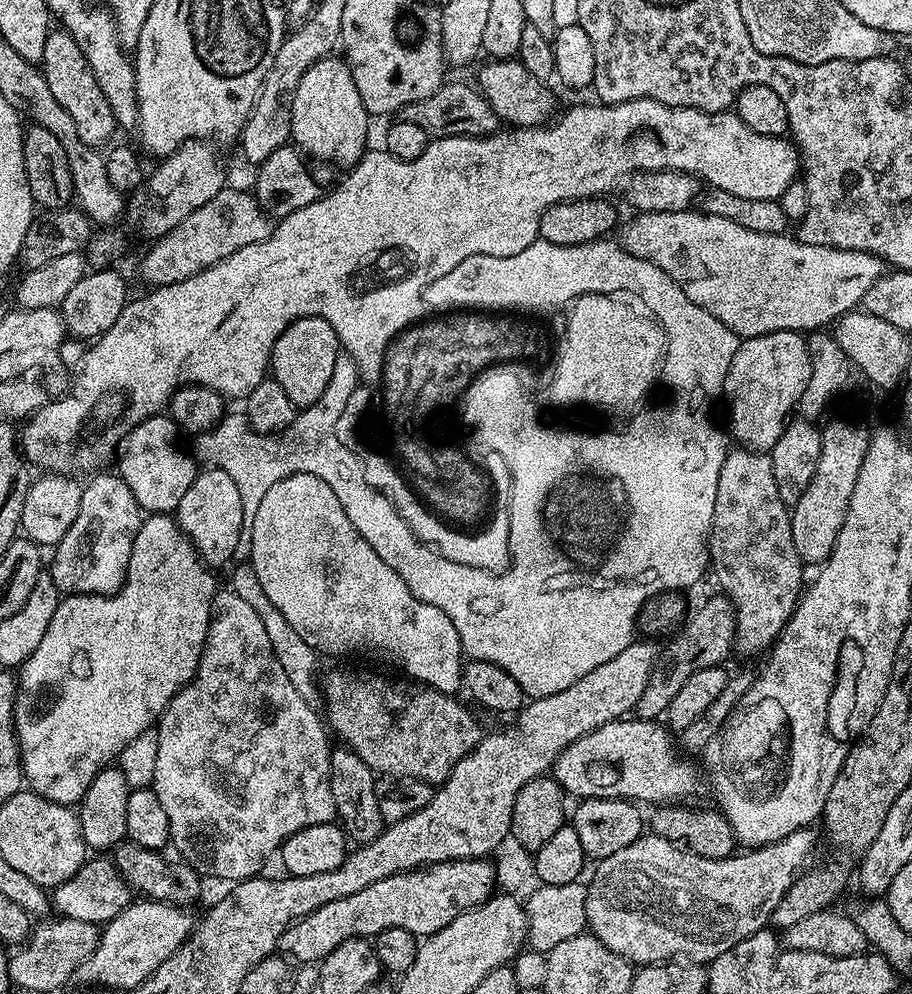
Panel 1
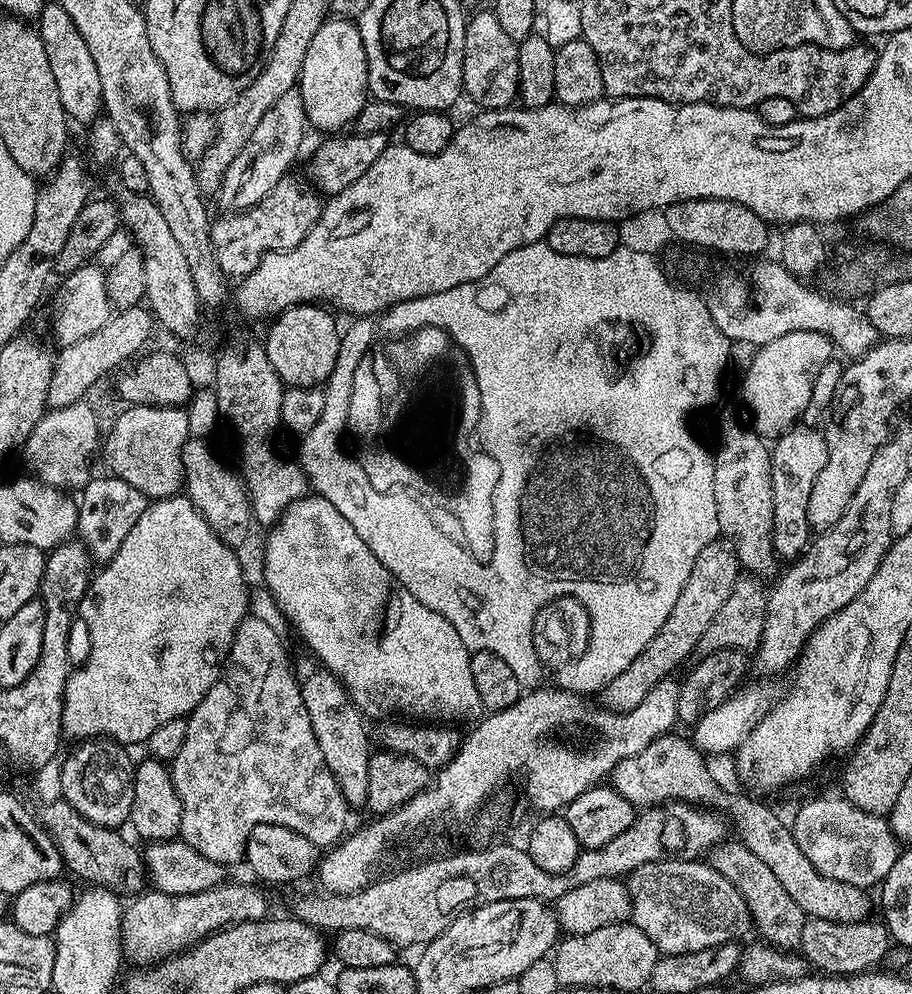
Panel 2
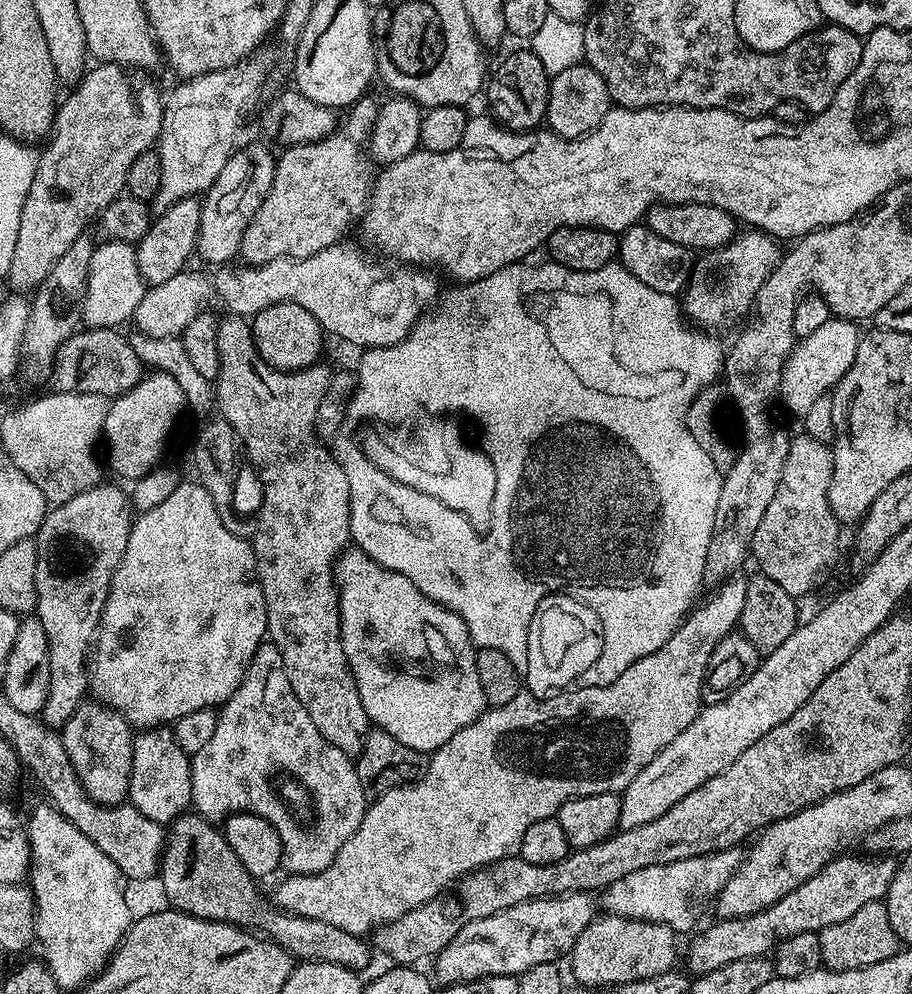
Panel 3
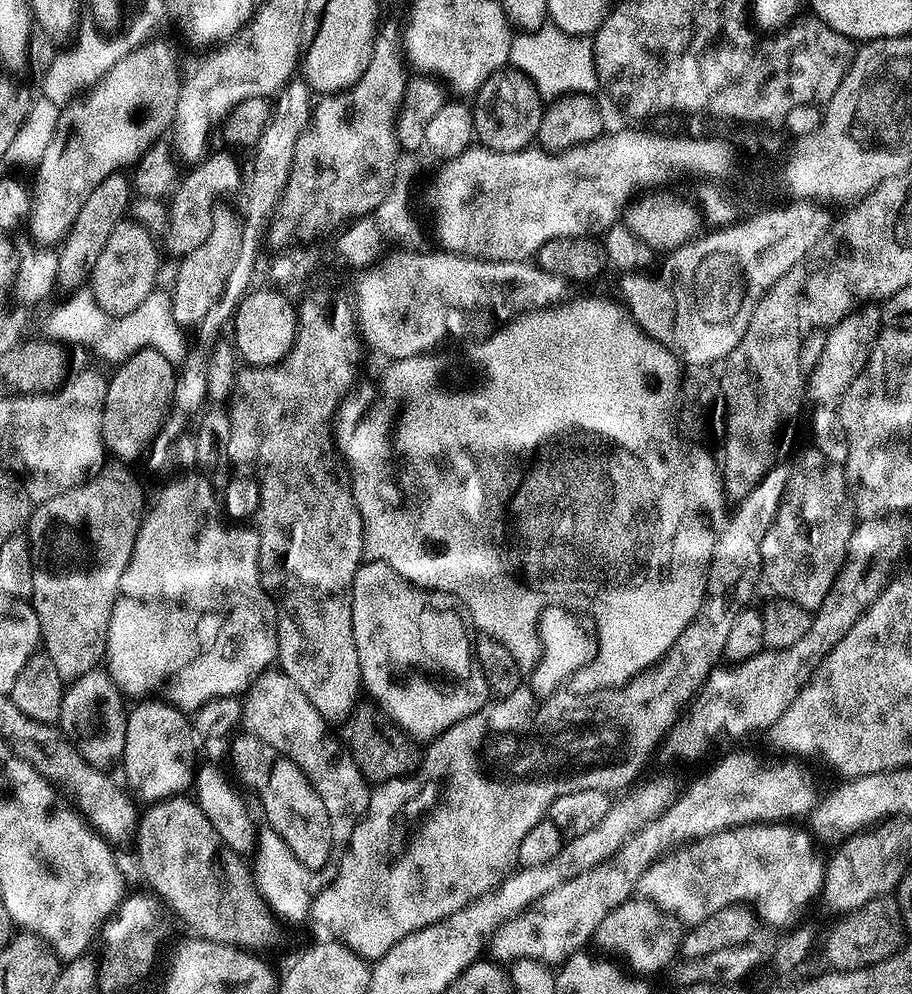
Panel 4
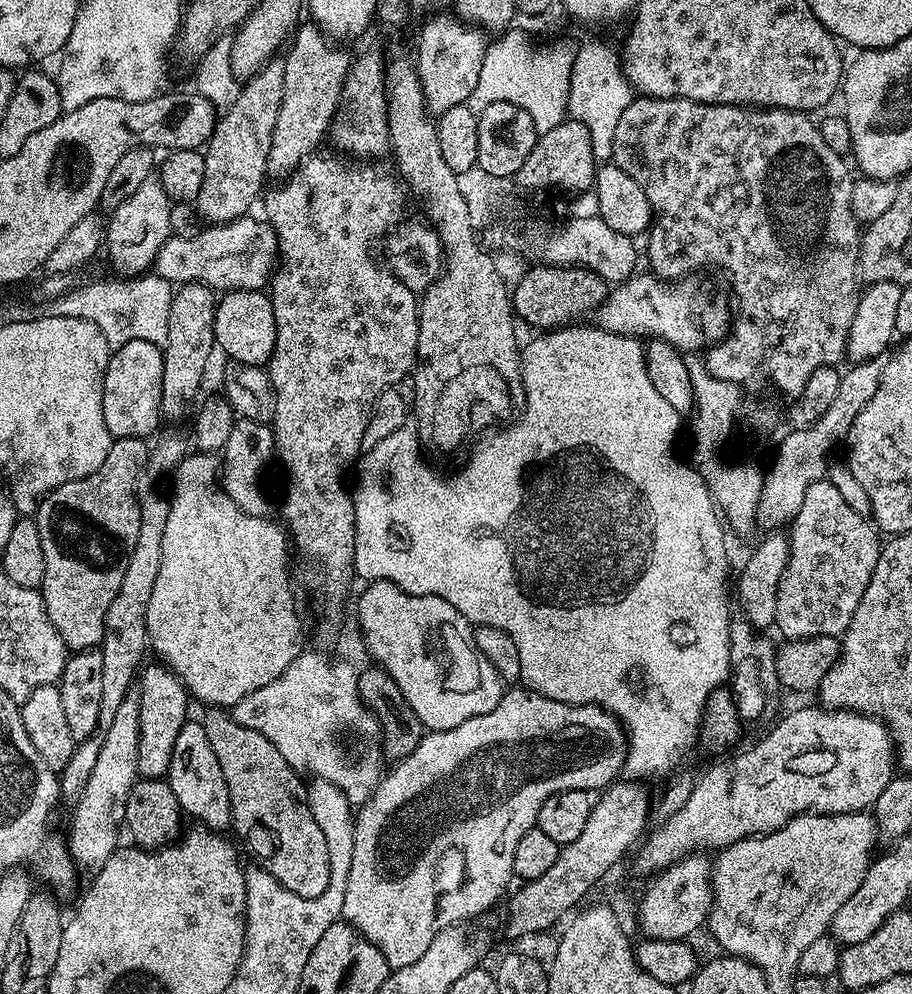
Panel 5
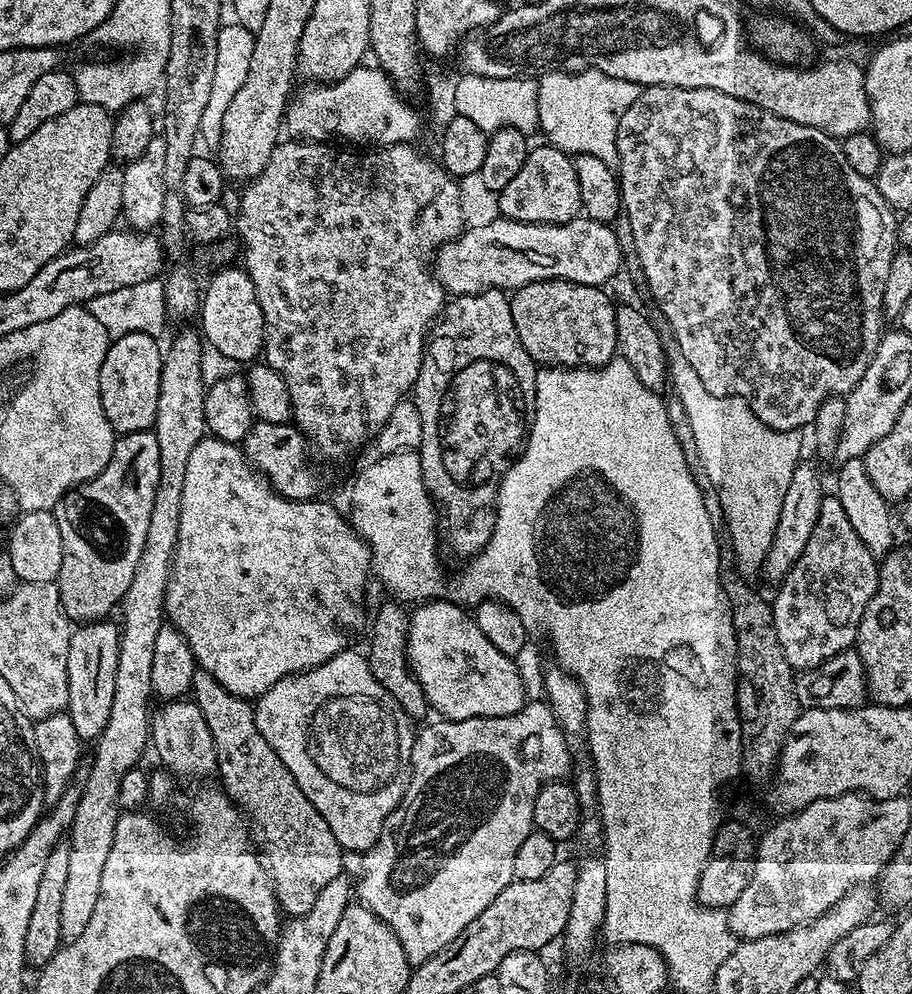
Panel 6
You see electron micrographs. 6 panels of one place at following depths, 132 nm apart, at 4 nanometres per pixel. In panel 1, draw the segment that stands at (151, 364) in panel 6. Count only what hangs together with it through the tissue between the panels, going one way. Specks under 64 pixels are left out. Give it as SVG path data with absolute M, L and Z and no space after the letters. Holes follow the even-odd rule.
M147 416L141 424L134 426L134 430L130 430L119 449L118 474L126 486L130 486L130 494L134 494L138 506L145 513L175 513L178 502L182 502L186 490L190 490L190 482L194 482L198 471L197 461L176 445L176 436L178 429L171 416Z

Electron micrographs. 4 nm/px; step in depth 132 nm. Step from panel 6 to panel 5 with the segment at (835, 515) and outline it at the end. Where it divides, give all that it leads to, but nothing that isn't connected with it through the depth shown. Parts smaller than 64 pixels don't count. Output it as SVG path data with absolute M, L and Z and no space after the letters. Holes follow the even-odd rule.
M826 478L814 481L802 498L798 514L791 520L788 545L790 558L778 586L778 610L775 627L780 628L785 641L812 640L816 636L840 638L854 618L854 610L862 602L862 594L874 574L874 566L880 557L882 536L875 523L868 516L858 514L842 498L840 493Z

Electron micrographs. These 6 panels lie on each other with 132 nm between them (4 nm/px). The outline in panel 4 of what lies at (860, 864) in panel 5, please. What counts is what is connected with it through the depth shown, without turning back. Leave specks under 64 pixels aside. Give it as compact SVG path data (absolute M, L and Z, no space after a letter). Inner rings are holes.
M769 822L731 828L695 840L653 863L640 879L639 895L651 900L663 912L675 914L685 926L706 922L706 918L714 914L740 906L736 904L743 900L756 900L757 914L770 927L791 925L799 921L799 916L823 893L826 869L825 858L808 848L813 837L807 831L792 827L796 826ZM707 864L716 865L704 868ZM683 900L684 908L680 908Z

